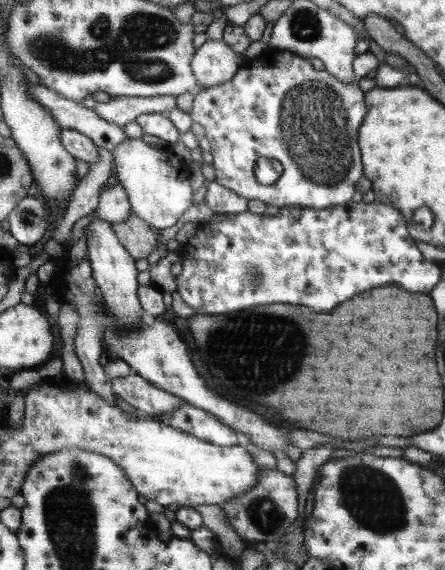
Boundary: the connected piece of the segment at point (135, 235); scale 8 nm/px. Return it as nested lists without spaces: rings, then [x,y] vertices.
[[[135,213],[131,217],[118,223],[111,224],[113,231],[121,240],[121,244],[129,251],[129,255],[139,258],[148,258],[149,254],[157,248],[157,236]]]

